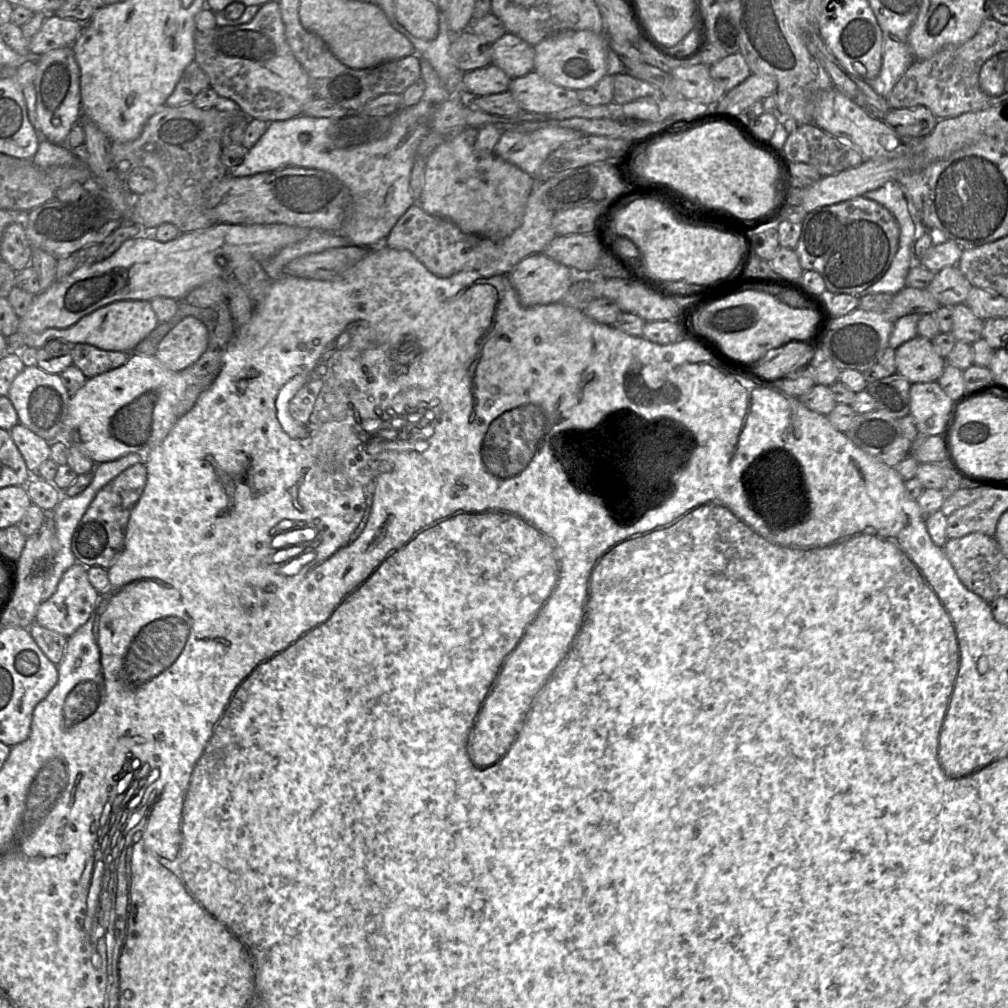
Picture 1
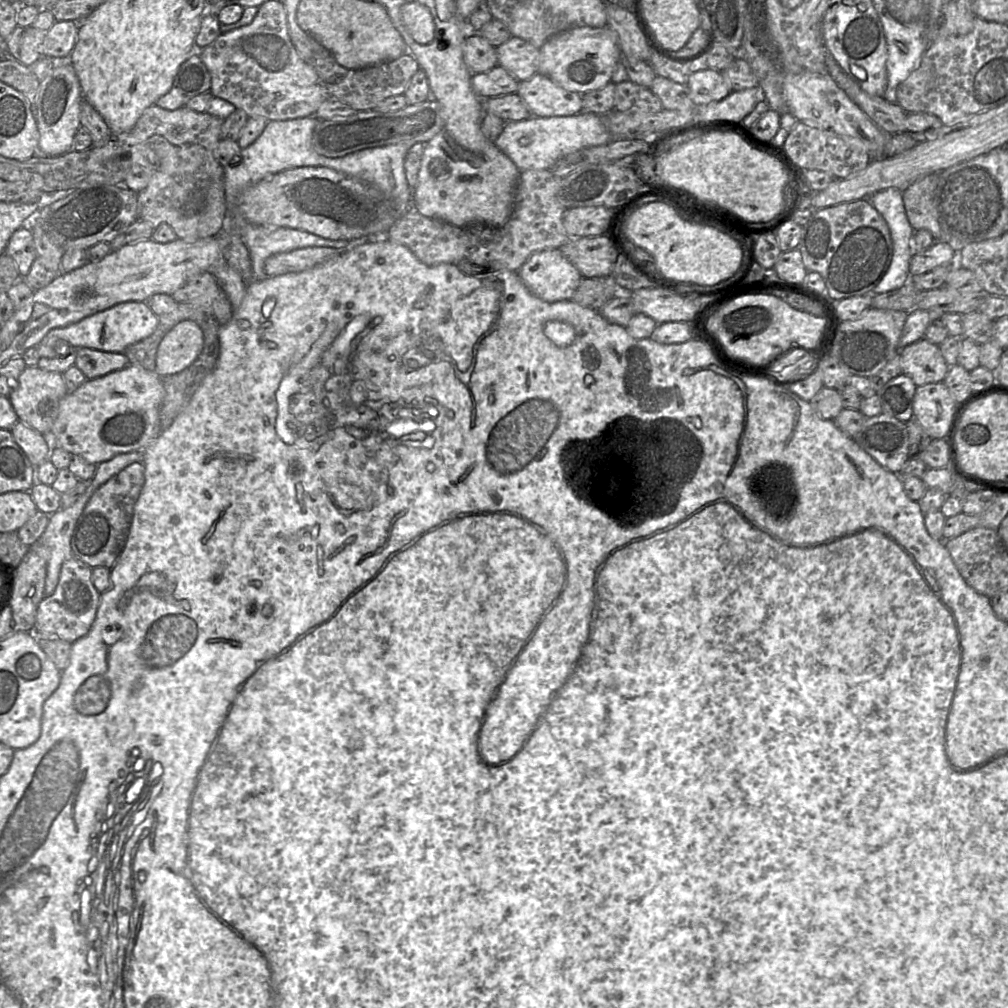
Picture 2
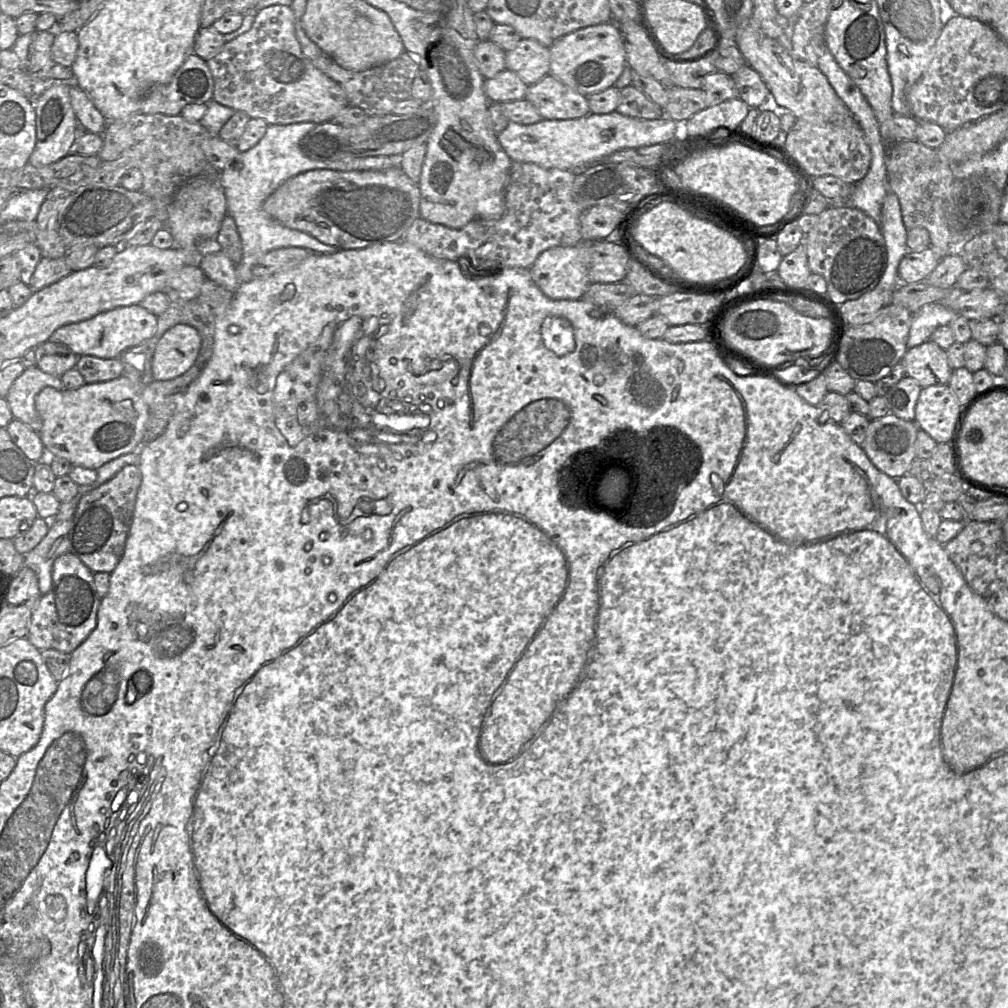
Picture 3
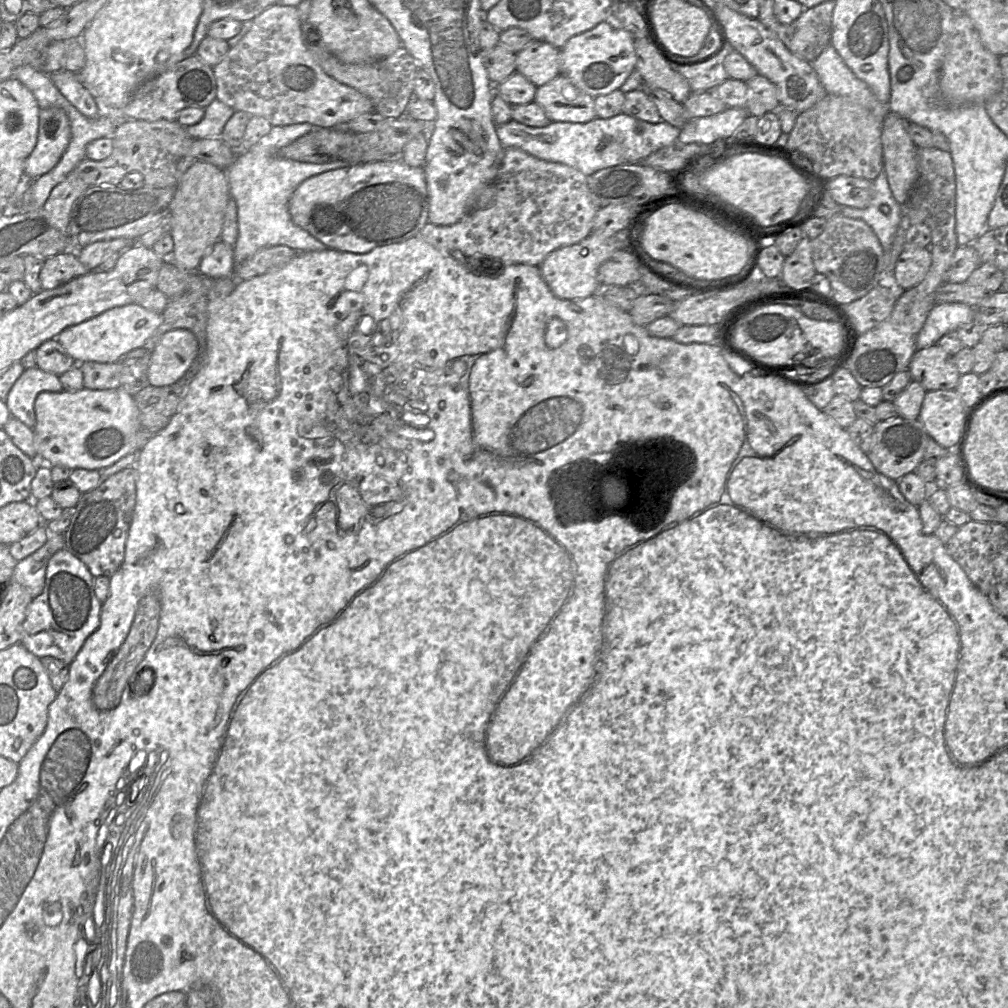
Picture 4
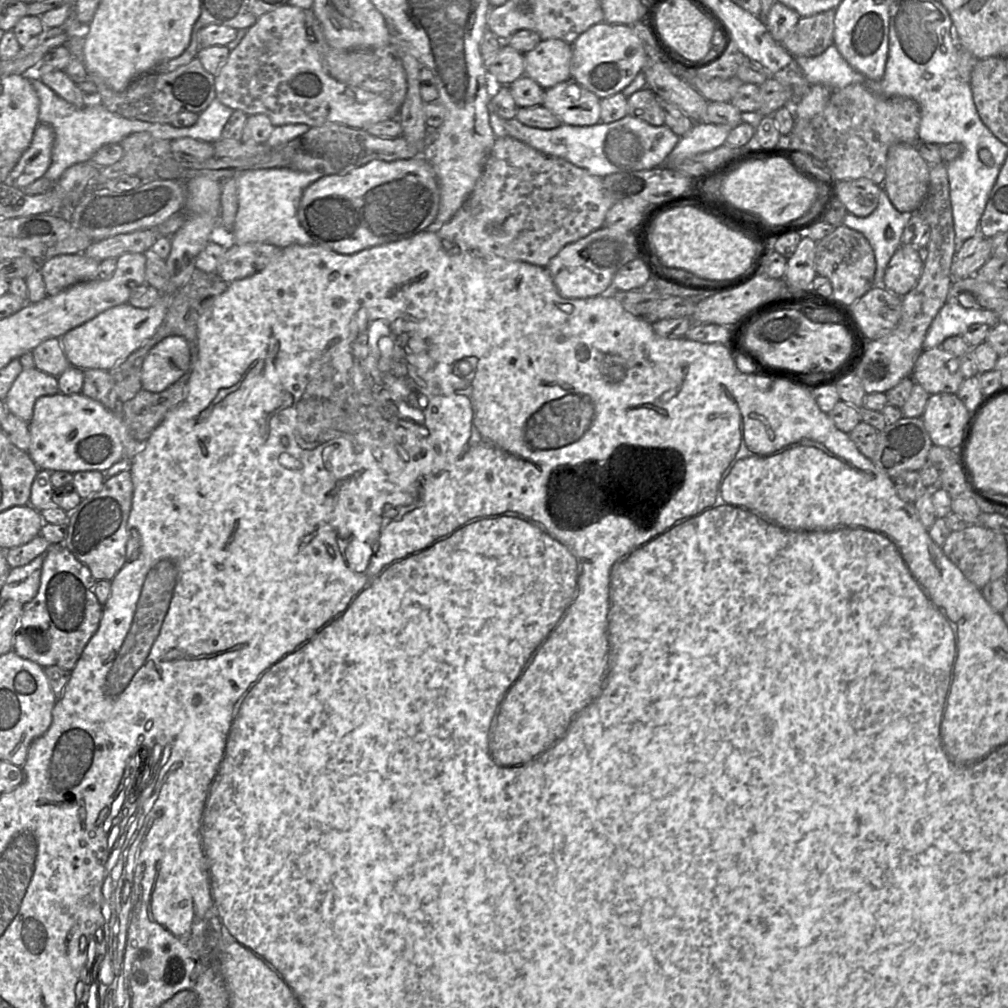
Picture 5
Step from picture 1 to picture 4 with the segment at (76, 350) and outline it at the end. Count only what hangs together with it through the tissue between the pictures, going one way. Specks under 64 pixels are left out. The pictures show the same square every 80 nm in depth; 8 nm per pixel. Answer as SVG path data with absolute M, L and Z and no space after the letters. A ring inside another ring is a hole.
M86 361L76 365L83 373L84 388L107 390L120 387L120 366L118 363Z

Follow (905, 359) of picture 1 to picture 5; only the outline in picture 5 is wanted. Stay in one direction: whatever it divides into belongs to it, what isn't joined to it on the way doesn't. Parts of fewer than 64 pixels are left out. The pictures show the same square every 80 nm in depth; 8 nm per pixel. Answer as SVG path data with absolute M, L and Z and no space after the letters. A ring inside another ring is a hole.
M941 347L924 349L915 361L912 378L929 394L958 392L965 377L960 358Z

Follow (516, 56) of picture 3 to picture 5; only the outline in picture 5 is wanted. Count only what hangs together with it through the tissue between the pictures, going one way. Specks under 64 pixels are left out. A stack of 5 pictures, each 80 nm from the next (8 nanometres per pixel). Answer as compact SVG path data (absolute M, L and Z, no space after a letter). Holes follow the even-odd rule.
M542 40L524 59L525 75L544 90L571 78L572 45L563 40Z

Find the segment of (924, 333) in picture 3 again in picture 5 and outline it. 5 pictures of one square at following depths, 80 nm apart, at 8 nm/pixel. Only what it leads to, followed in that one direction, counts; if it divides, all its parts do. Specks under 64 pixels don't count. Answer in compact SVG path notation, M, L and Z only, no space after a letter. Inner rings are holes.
M946 302L926 333L923 350L940 347L946 338L963 335L973 324L993 327L999 322L998 313L995 311L965 308L958 303Z

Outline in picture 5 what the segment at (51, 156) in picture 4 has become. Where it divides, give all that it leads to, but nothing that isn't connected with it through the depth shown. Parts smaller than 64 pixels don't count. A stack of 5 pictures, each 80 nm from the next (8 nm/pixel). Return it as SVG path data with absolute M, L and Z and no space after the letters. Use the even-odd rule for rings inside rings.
M40 122L35 129L31 145L7 176L5 184L21 190L44 177L51 164L54 141L53 128Z

